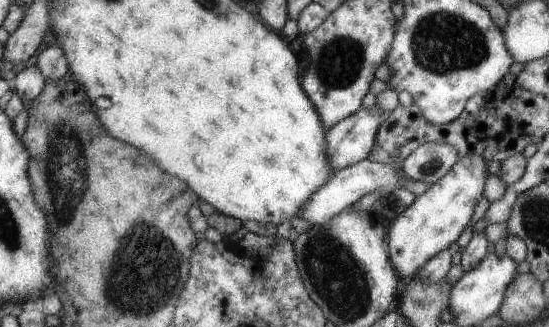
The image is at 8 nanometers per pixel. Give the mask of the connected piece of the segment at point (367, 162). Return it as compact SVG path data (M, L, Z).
M365 158L351 167L346 167L337 171L330 178L330 181L327 181L327 184L323 185L322 189L319 189L318 192L314 193L314 196L303 203L303 209L299 211L297 217L310 221L311 223L323 224L329 219L333 218L335 215L339 215L345 207L353 205L360 197L363 197L369 191L383 191L393 192L395 187L401 185L401 173L399 173L399 167L392 163L377 163L373 159Z

